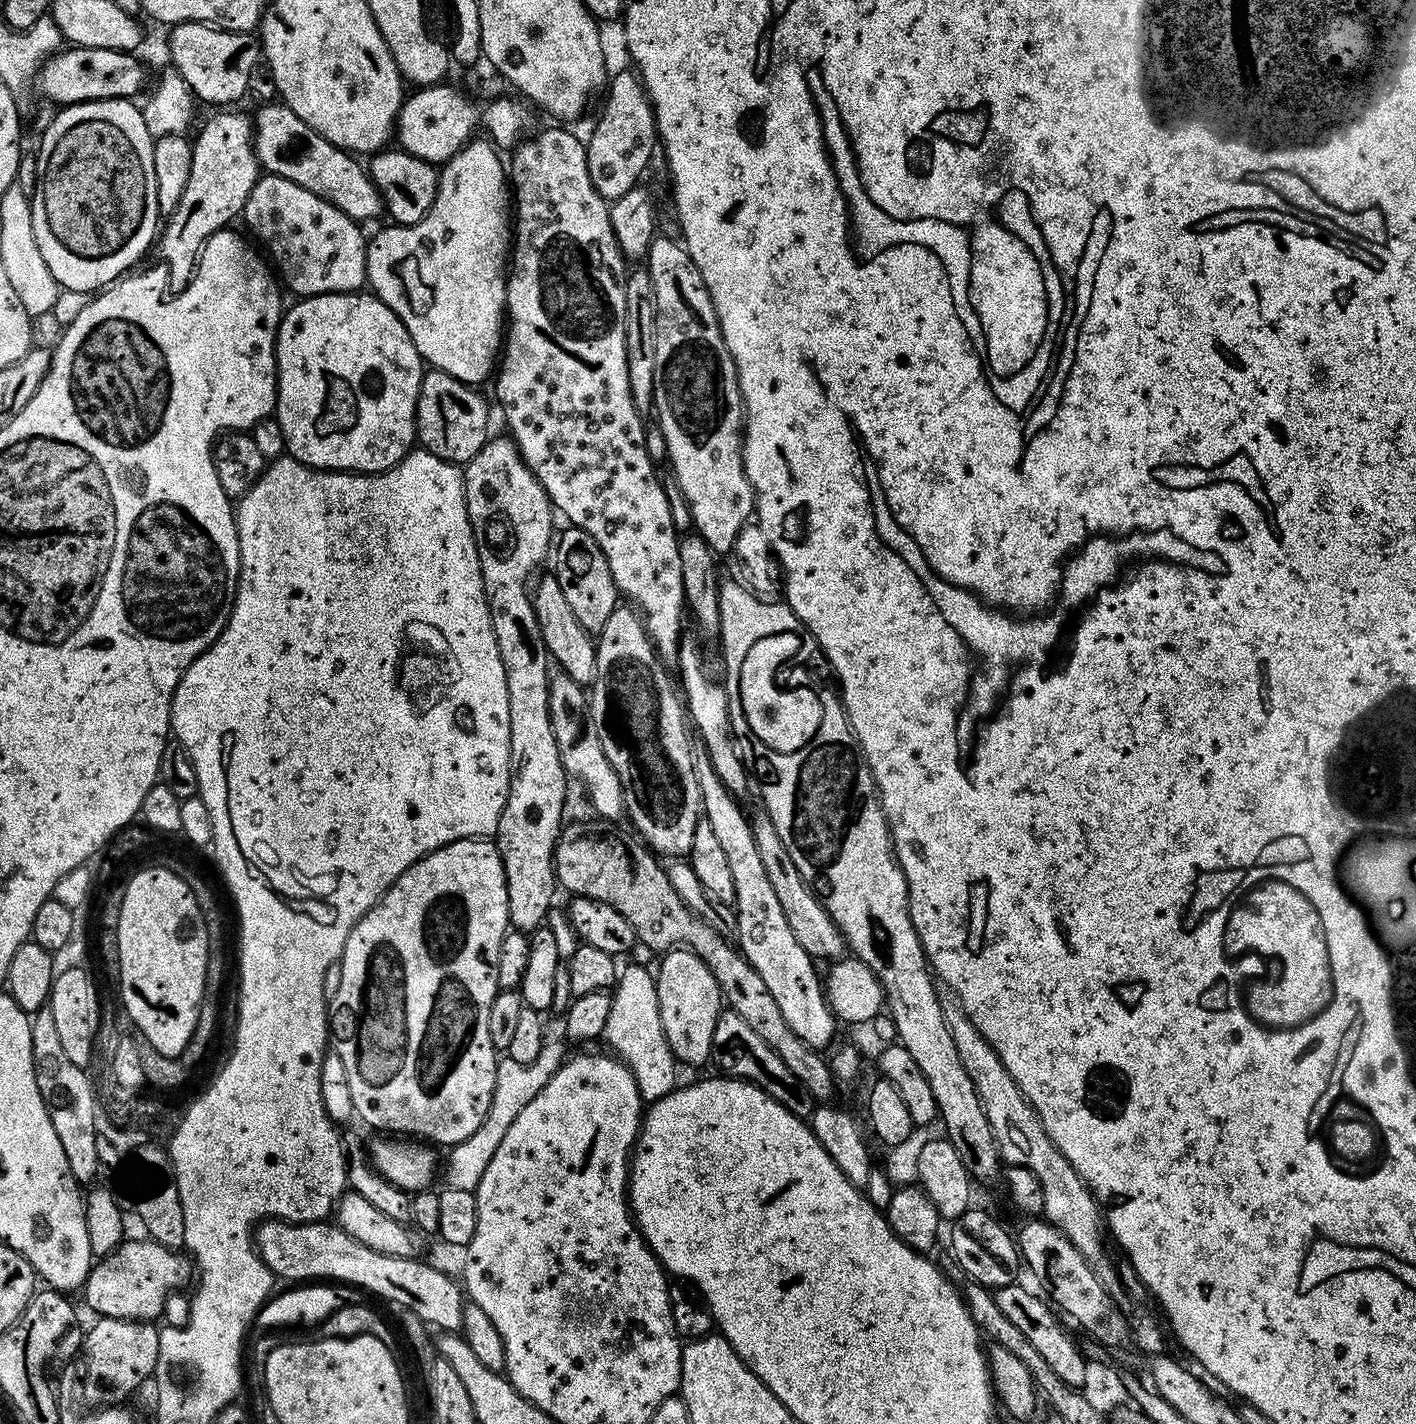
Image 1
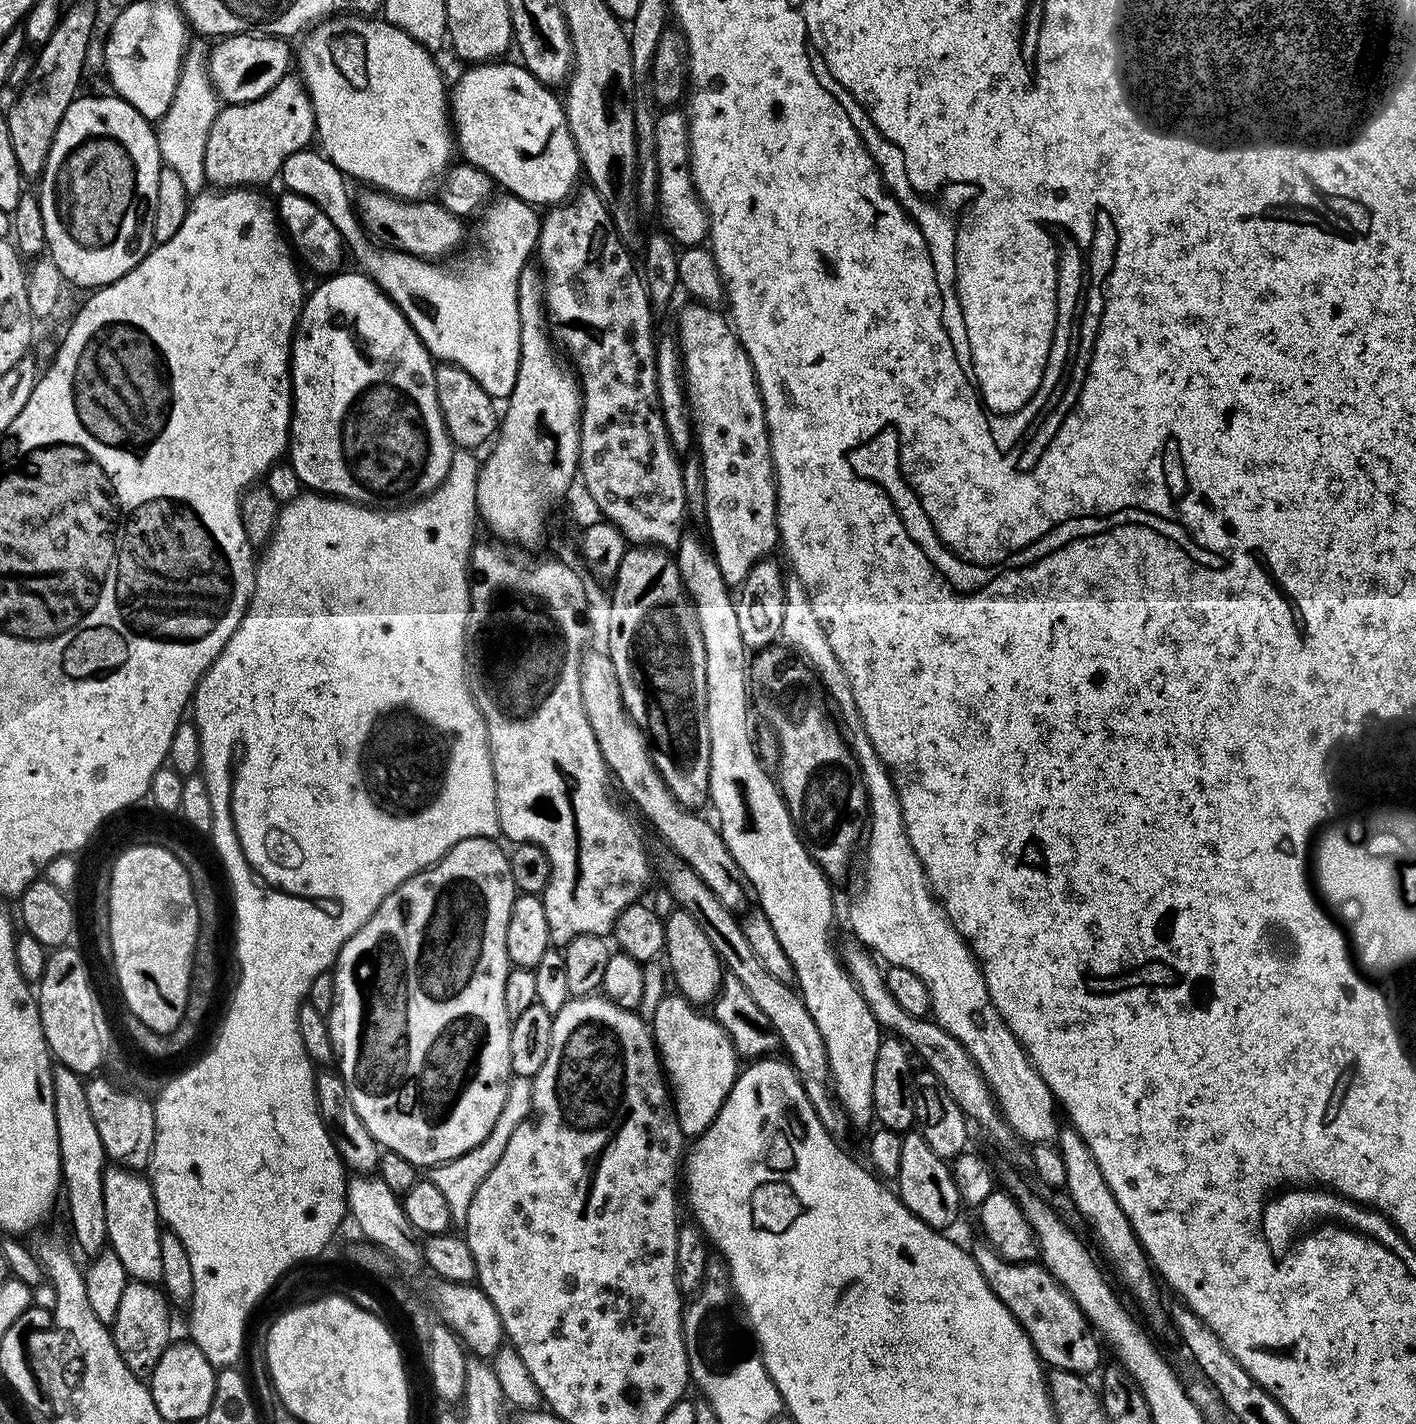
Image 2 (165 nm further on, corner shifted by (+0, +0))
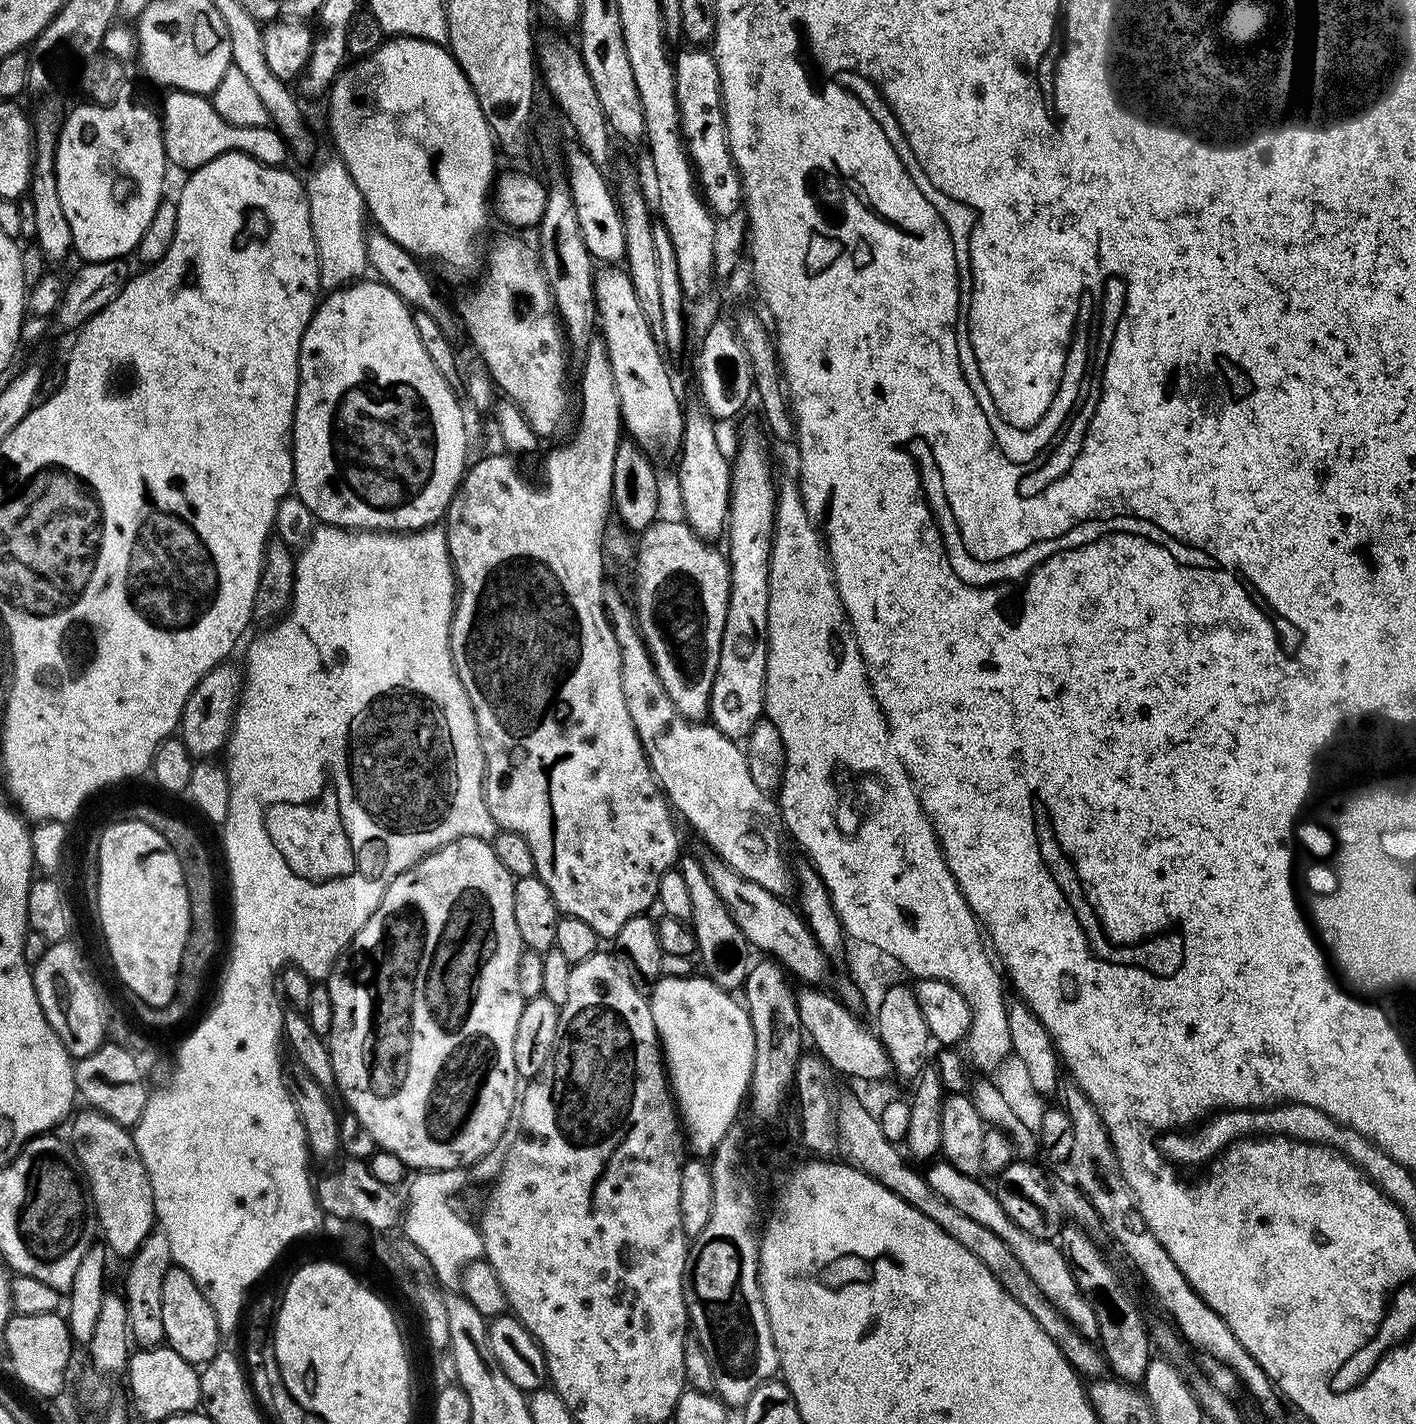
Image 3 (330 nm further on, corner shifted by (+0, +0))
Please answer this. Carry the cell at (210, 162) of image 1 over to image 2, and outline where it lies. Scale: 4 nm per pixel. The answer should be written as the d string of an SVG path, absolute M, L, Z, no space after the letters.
M299 75L283 76L265 96L245 104L228 104L221 107L206 138L205 178L209 185L220 190L264 186L267 180L275 181L280 168L298 150L309 147L316 136L316 115L312 99L304 89L304 82Z

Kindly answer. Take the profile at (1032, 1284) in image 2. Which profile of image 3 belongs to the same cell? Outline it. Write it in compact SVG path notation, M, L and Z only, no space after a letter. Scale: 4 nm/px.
M932 1162L927 1165L927 1168L926 1175L930 1186L934 1186L934 1190L938 1190L938 1194L942 1194L942 1198L946 1198L946 1202L958 1206L958 1210L962 1210L962 1214L967 1214L969 1218L974 1218L974 1222L982 1222L982 1226L994 1230L994 1234L998 1234L998 1238L1002 1238L1002 1242L1006 1242L1006 1246L1010 1246L1010 1250L1014 1250L1014 1258L1018 1258L1018 1262L1022 1262L1022 1266L1026 1266L1026 1274L1030 1274L1030 1278L1034 1278L1034 1282L1038 1282L1038 1290L1042 1290L1042 1294L1046 1294L1046 1298L1086 1339L1095 1341L1098 1337L1098 1322L1094 1319L1094 1310L1082 1294L1068 1265L1068 1259L1064 1257L1064 1253L1060 1251L1059 1247L1053 1241L1039 1240L1034 1238L1034 1234L1023 1232L1009 1218L1008 1211L1000 1205L995 1191L991 1187L988 1189L986 1185L979 1184L981 1181L977 1177L962 1174L947 1162Z

